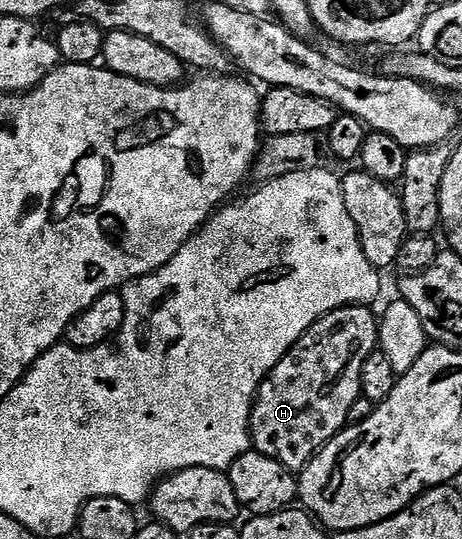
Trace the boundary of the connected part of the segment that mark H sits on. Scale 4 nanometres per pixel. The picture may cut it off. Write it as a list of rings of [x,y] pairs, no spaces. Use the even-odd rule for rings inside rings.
[[[346,305],[343,309],[324,315],[287,353],[272,367],[258,389],[250,412],[250,443],[253,452],[268,455],[291,471],[301,471],[314,456],[346,428],[350,421],[352,403],[362,396],[360,371],[364,371],[364,359],[378,349],[378,317],[373,308],[364,305]]]

